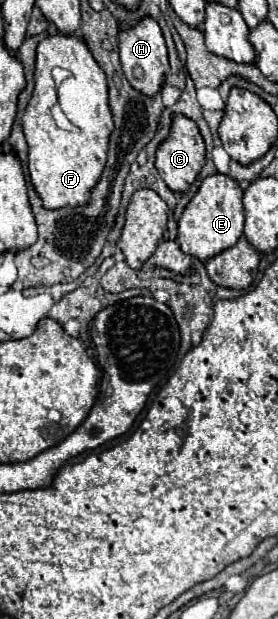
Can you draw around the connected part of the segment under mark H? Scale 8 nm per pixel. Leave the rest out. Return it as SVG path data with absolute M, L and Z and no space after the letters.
M143 18L135 28L123 30L119 34L119 54L121 54L121 66L125 78L135 90L147 96L155 96L157 92L161 92L165 84L165 74L169 70L169 60L167 60L167 48L161 28L153 18Z

